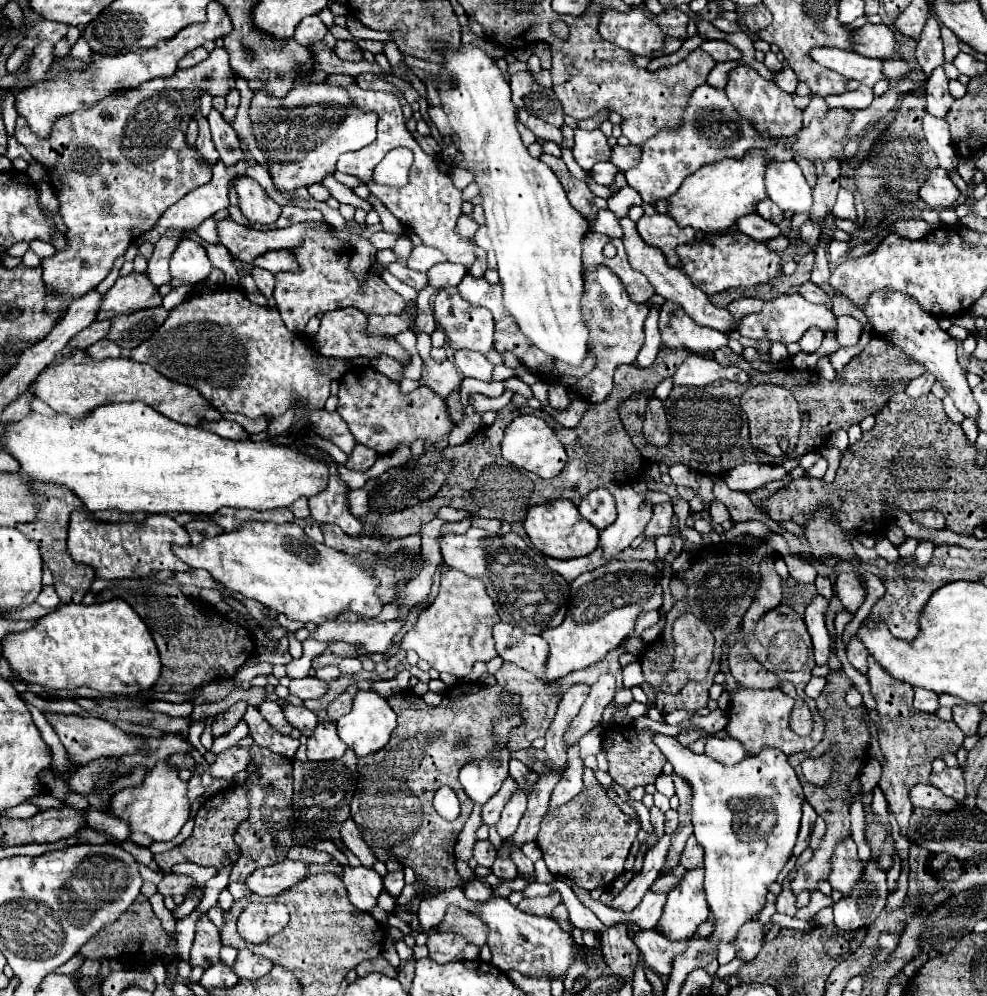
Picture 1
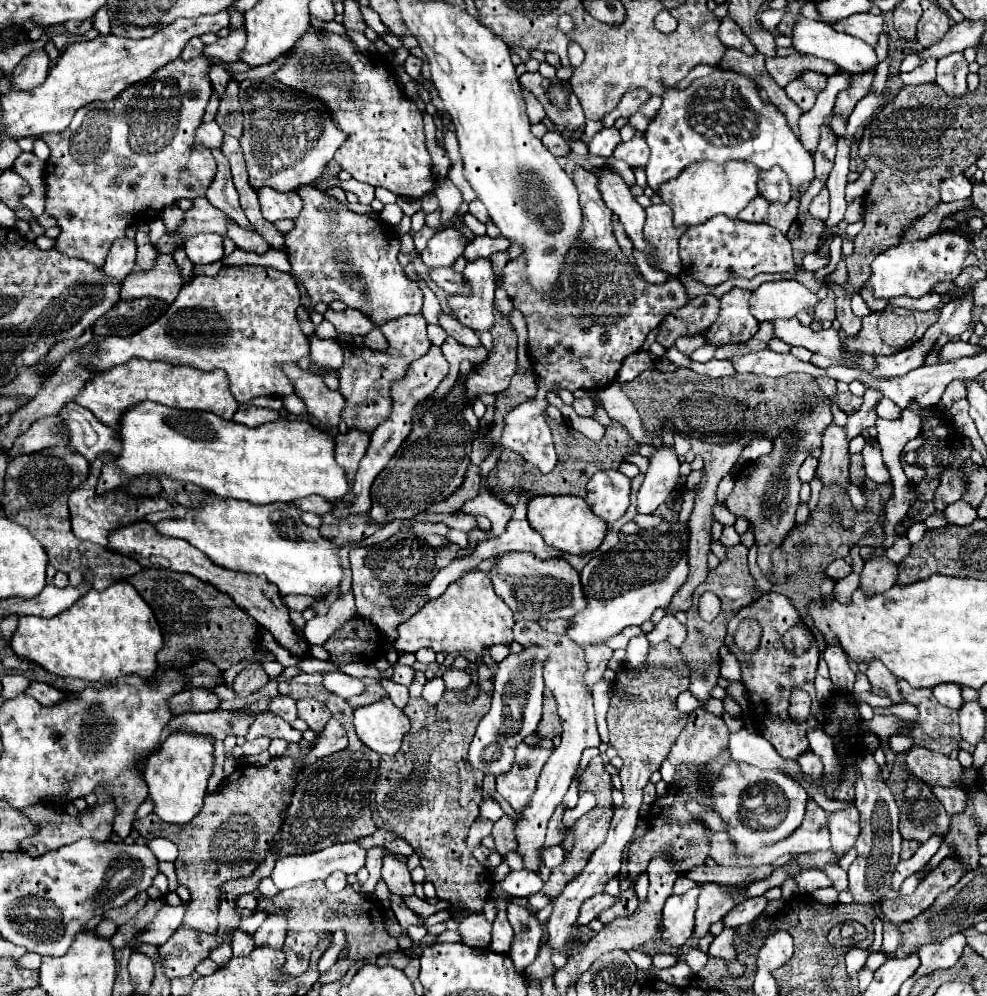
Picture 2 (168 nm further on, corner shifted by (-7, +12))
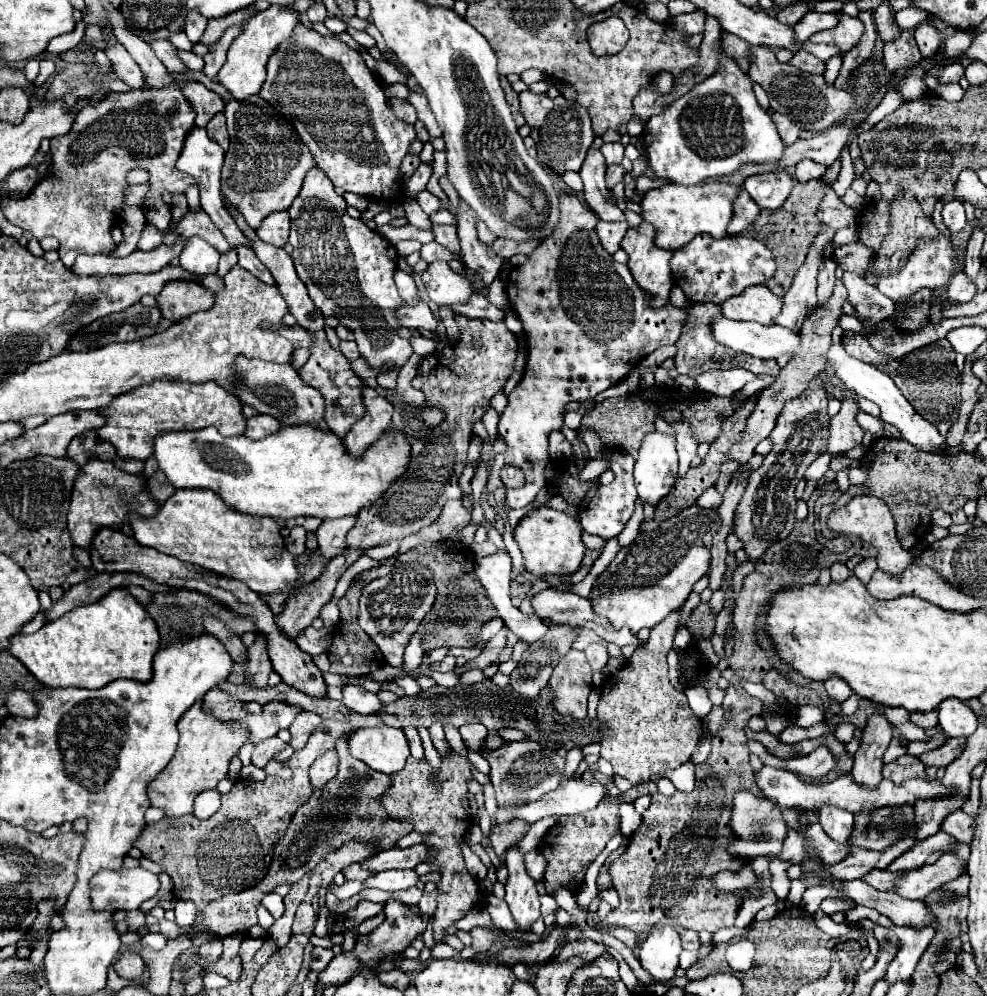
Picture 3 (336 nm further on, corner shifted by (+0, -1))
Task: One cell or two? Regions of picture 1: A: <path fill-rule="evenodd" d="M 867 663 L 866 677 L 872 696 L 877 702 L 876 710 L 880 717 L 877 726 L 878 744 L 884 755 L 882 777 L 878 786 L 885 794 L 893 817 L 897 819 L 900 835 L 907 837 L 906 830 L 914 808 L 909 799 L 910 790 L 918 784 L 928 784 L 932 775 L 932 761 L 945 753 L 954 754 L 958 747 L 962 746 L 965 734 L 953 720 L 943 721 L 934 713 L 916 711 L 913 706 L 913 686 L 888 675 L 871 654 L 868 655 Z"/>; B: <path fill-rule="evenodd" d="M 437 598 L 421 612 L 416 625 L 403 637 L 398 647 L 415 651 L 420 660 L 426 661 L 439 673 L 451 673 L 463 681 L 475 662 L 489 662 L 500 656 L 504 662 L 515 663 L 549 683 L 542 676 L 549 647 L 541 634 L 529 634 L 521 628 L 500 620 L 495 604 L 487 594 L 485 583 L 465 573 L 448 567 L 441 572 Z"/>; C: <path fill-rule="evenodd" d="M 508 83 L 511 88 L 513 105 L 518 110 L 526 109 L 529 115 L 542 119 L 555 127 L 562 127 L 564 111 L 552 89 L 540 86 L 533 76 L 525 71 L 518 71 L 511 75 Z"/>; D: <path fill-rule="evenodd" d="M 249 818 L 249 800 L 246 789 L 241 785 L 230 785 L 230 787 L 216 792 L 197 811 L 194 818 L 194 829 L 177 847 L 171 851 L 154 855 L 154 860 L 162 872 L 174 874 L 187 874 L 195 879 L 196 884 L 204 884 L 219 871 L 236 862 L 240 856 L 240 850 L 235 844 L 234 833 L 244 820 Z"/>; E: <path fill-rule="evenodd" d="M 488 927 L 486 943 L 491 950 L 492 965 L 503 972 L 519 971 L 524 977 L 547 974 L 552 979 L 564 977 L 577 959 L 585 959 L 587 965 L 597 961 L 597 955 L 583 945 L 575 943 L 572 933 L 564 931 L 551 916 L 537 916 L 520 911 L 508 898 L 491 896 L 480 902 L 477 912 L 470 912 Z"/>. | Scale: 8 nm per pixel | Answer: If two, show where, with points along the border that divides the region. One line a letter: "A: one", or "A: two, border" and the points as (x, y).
A: one
B: two, border (499, 619), (491, 628), (495, 650), (498, 655)
C: one
D: two, border (219, 870), (213, 865), (182, 861), (176, 862), (170, 871)
E: one

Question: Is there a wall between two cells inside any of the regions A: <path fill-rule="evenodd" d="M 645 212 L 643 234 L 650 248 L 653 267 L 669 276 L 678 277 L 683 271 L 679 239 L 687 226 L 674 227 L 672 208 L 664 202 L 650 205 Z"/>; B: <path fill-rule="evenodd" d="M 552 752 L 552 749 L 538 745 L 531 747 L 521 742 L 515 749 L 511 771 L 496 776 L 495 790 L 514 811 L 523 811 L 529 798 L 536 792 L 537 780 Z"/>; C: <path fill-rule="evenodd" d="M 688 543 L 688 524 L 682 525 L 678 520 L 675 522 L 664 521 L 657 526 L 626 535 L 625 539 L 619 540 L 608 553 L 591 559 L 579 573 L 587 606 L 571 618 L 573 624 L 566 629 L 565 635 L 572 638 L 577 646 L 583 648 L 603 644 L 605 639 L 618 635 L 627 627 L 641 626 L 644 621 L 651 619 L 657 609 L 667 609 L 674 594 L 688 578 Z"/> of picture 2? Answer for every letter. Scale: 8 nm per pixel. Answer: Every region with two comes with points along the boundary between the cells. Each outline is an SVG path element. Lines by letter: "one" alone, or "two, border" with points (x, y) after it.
A: one
B: one
C: one

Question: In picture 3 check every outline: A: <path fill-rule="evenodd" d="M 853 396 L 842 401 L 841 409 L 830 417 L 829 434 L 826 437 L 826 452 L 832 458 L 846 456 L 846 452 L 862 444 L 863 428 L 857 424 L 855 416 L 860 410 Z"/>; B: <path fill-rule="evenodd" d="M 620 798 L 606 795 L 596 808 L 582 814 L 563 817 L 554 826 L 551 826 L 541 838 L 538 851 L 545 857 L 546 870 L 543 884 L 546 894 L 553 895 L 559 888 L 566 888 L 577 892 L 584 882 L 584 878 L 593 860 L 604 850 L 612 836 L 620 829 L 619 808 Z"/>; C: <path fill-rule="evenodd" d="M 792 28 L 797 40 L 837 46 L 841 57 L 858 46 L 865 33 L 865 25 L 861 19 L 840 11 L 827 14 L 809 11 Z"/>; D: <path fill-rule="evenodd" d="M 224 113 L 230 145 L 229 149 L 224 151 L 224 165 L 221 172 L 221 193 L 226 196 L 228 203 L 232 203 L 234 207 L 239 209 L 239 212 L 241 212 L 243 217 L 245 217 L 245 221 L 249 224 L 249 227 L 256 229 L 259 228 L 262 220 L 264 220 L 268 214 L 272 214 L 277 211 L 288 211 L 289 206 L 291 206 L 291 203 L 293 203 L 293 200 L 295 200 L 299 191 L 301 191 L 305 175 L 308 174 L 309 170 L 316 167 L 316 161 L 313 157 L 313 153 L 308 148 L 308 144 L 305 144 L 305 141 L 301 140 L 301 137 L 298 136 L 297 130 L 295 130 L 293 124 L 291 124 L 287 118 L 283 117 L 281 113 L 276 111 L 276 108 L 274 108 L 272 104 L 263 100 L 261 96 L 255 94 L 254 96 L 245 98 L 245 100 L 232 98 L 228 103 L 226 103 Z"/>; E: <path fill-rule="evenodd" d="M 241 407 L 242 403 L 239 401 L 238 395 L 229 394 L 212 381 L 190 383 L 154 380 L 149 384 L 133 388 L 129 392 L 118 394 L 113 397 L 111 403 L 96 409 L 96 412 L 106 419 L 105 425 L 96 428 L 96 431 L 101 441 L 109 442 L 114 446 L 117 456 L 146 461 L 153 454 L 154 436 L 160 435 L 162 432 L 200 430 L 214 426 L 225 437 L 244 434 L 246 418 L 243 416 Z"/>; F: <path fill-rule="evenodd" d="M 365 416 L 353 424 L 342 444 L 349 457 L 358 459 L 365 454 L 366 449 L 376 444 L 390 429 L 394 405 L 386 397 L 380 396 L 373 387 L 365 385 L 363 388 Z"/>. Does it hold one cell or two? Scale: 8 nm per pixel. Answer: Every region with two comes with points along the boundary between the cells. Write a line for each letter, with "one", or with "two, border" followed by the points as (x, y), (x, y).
A: one
B: one
C: two, border (842, 13), (839, 17), (839, 22), (834, 27), (818, 31), (810, 40)
D: one
E: one
F: one

